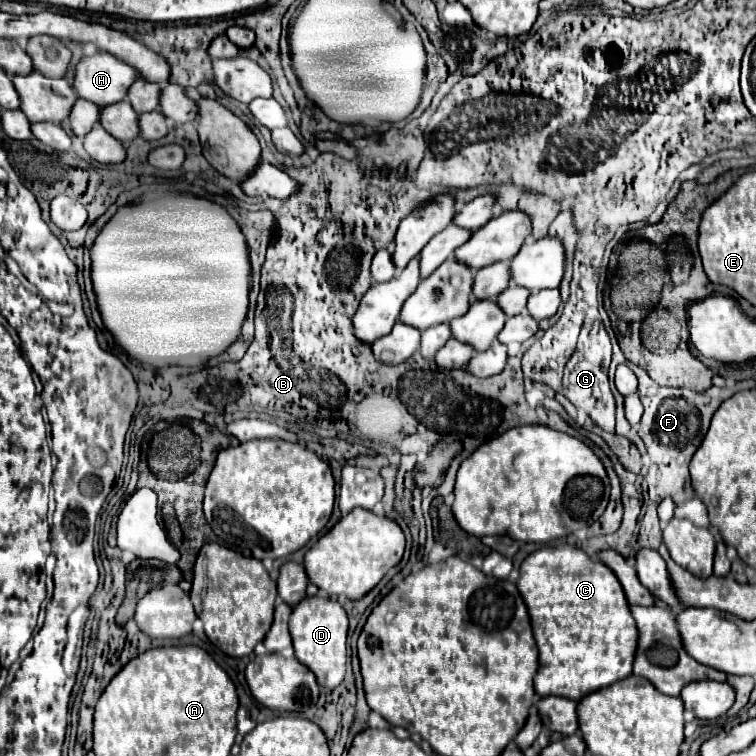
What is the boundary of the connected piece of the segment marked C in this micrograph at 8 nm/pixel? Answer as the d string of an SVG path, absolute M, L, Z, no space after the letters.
M545 546L521 564L517 588L529 608L539 648L535 692L581 700L587 694L631 676L637 626L631 618L623 586L601 560L591 560L575 546Z

